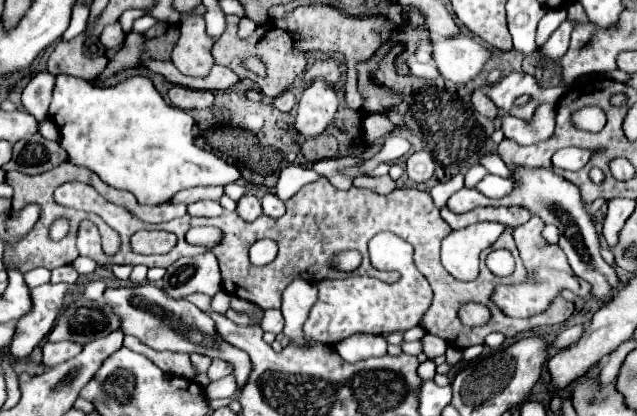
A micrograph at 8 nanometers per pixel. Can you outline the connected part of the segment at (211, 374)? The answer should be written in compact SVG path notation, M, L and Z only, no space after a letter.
M212 360L212 366L206 372L206 376L210 378L210 382L220 380L220 378L224 378L228 374L232 374L232 366L228 362L224 362L224 360Z

